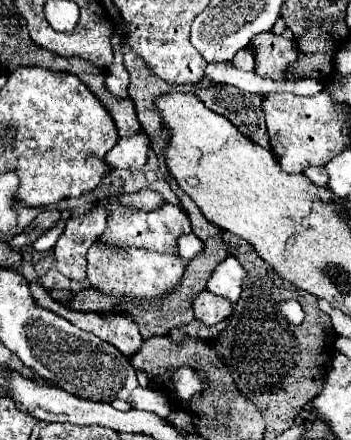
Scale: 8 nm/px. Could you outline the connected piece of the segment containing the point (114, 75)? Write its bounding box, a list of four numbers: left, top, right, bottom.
[106,28,129,98]

